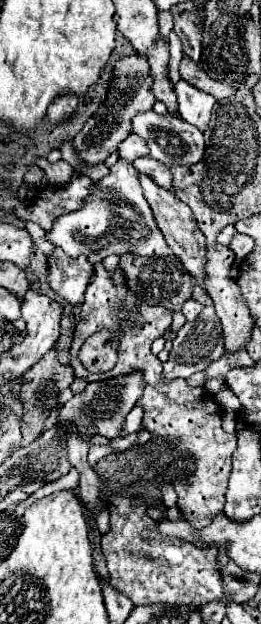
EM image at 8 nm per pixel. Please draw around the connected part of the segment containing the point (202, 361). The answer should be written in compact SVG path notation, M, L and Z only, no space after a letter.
M205 307L195 321L185 323L181 327L181 335L179 335L179 339L175 339L171 355L169 355L167 363L163 365L163 379L165 381L173 381L177 377L187 379L193 373L197 373L201 369L207 369L209 363L219 359L223 353L225 353L225 349L223 349L223 335L217 337L217 315L215 315L215 309L213 307Z

